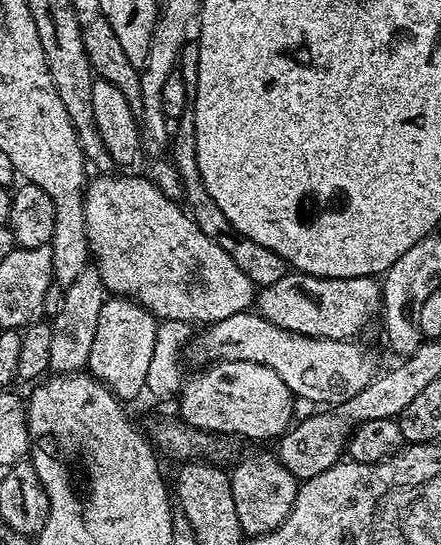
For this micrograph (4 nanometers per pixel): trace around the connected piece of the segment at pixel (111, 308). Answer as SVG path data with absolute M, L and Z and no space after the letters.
M111 296L104 301L101 316L97 316L97 332L89 352L86 369L92 378L104 382L120 400L135 398L146 391L149 360L153 355L159 322L140 302Z

